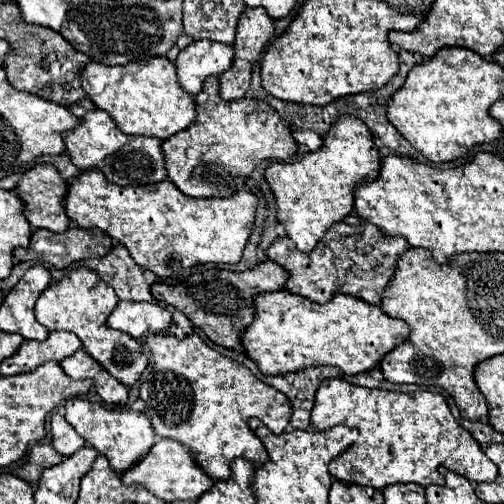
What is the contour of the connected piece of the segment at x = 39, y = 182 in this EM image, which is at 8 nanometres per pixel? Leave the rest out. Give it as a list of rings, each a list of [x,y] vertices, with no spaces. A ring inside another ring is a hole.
[[[37,164],[25,174],[23,184],[17,186],[17,194],[27,204],[25,218],[33,228],[47,228],[51,232],[69,230],[63,206],[67,188],[69,184],[53,164]]]

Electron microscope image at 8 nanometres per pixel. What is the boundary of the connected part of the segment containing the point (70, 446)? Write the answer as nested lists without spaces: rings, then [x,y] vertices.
[[[61,414],[51,416],[51,434],[53,434],[53,448],[61,456],[71,456],[85,446],[85,440],[67,424]]]

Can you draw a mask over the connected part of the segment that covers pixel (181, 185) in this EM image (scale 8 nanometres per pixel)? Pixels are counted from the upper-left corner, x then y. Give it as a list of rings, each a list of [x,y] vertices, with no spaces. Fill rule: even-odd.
[[[209,76],[209,80],[205,80],[205,88],[195,96],[195,104],[197,104],[195,122],[163,142],[167,176],[183,194],[189,194],[193,198],[229,198],[245,186],[245,180],[261,162],[289,160],[297,152],[297,142],[293,140],[291,126],[285,124],[285,120],[281,120],[277,112],[269,108],[269,104],[253,98],[225,102],[221,98],[217,76]]]

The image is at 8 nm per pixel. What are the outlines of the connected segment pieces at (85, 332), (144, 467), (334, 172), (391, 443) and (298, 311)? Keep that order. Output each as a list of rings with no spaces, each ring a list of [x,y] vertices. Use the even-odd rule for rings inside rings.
[[[77,268],[77,270],[71,270],[63,280],[53,282],[39,296],[35,304],[35,316],[47,330],[75,332],[81,338],[83,348],[109,374],[113,374],[125,386],[133,386],[143,374],[143,370],[147,368],[147,356],[143,352],[143,346],[133,336],[127,336],[125,332],[119,332],[119,330],[111,330],[107,326],[107,316],[113,312],[117,302],[119,302],[117,294],[113,292],[113,288],[109,288],[109,284],[101,280],[97,272],[89,268]]]
[[[159,438],[143,460],[139,460],[133,468],[129,468],[125,474],[121,474],[121,480],[123,480],[123,484],[141,484],[165,502],[197,500],[215,482],[205,472],[201,472],[201,468],[197,468],[195,460],[191,460],[191,454],[183,444],[179,444],[175,440],[167,440],[167,438]]]
[[[341,116],[331,132],[323,136],[323,146],[305,154],[297,162],[275,162],[265,170],[265,178],[277,198],[277,220],[301,252],[311,252],[325,232],[353,212],[355,190],[373,182],[381,170],[381,154],[367,124],[357,116]]]
[[[327,378],[321,382],[315,406],[311,412],[311,424],[315,428],[331,428],[337,424],[365,428],[365,438],[351,444],[345,452],[329,462],[329,474],[341,482],[361,484],[373,488],[385,488],[389,484],[415,482],[421,486],[441,484],[439,466],[445,466],[469,482],[493,482],[497,478],[497,466],[485,456],[477,440],[459,426],[453,418],[447,400],[437,392],[389,392],[369,390],[349,384],[339,378]]]
[[[277,290],[259,294],[255,304],[257,316],[255,322],[245,330],[243,348],[247,356],[259,366],[259,370],[269,376],[283,376],[287,372],[299,372],[313,366],[337,366],[345,374],[355,376],[379,366],[381,356],[387,356],[395,346],[409,338],[409,326],[403,320],[391,318],[381,312],[379,306],[373,306],[361,298],[353,298],[349,294],[335,294],[331,302],[315,304],[289,290]]]

